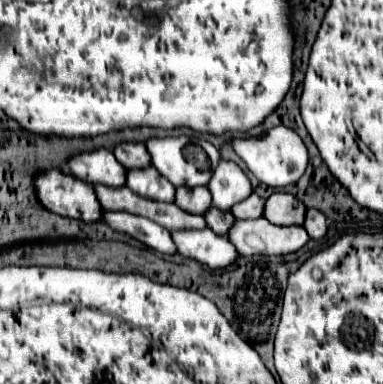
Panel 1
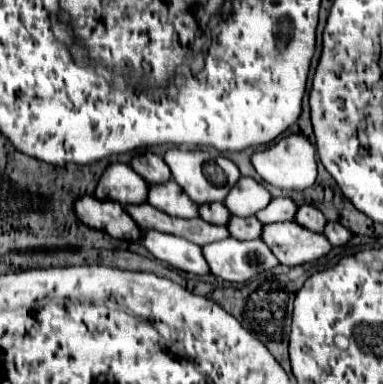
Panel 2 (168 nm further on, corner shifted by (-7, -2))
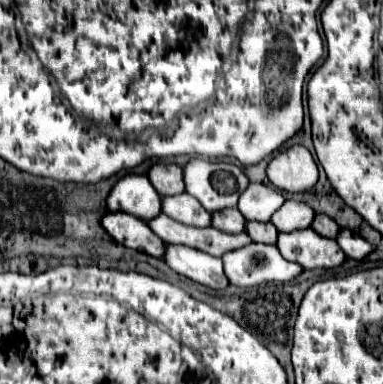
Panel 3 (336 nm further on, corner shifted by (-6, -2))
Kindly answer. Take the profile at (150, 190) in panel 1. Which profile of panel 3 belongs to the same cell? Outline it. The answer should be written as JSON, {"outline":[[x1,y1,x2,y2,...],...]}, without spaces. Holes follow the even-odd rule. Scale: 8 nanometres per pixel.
{"outline":[[188,193,172,195,162,199,162,211,176,219,178,223,186,223,190,227,210,227,212,215]]}

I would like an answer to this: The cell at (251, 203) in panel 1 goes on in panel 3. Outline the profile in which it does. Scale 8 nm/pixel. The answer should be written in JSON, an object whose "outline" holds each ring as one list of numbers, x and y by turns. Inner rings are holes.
{"outline":[[286,201,272,217,272,223,278,231,282,233,290,233,290,231,298,231,298,229,306,229,312,225,314,221,314,209,308,207,306,203,300,201]]}

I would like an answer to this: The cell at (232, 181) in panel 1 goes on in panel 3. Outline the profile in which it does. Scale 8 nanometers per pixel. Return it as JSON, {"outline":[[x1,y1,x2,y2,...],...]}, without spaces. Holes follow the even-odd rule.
{"outline":[[250,183,248,189,240,195,238,209,248,221,270,221,274,211,284,203,282,193,274,191,264,183]]}

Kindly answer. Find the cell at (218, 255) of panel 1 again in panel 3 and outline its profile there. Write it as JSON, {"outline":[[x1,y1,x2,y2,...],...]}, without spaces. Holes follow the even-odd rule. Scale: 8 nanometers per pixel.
{"outline":[[252,243,222,257,224,271,232,285,254,287,260,283,288,283,304,269,298,263,286,261,274,245]]}

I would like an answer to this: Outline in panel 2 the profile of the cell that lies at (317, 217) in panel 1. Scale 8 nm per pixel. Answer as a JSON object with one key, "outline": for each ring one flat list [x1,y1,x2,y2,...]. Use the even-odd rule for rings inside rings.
{"outline":[[327,223,323,235,329,239,331,245,345,245,351,239,351,233,339,223]]}

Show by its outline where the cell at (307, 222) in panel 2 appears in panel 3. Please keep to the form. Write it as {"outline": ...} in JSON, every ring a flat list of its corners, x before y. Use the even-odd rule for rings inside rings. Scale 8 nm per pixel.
{"outline":[[316,215,314,223,312,223,312,229,314,229,318,235,328,237,328,239,336,239,336,235,338,235,338,231,340,231,340,227,336,225,336,221,330,219,330,217,326,217,326,215]]}

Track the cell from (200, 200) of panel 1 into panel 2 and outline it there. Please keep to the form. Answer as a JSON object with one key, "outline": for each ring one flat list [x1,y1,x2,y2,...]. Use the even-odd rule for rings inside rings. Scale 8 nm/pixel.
{"outline":[[203,203,199,205,199,217,215,225,225,225,229,219,229,211,223,203]]}

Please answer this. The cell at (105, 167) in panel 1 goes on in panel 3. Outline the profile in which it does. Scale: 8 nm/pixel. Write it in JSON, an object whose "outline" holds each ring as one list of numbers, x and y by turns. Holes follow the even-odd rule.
{"outline":[[126,175,110,191,108,209,112,213,122,211,142,221,150,221,154,215,162,213,162,197,154,191,146,175]]}

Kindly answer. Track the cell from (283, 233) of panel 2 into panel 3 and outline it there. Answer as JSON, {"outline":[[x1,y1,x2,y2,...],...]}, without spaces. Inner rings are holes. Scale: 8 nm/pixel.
{"outline":[[314,229,280,233,278,235,278,249,282,255,286,255,288,261,300,263,304,269,334,269,346,261,346,253,338,247,338,243,334,239,326,239,326,237,318,235]]}

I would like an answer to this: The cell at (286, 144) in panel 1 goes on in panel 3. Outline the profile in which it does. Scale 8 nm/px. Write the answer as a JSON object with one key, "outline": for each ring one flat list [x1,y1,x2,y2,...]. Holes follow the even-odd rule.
{"outline":[[302,145,278,153,268,165,268,179,282,191,304,193,318,181,318,165]]}

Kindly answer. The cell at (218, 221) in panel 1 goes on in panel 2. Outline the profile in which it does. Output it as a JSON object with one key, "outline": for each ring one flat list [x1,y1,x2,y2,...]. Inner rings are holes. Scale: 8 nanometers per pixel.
{"outline":[[231,215,227,229,235,239,259,239,261,237,261,223,255,217,235,217]]}

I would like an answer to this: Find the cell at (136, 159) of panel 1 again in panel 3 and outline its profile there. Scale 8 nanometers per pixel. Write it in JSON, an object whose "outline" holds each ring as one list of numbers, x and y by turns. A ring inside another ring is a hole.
{"outline":[[172,163,170,165,154,165,148,173,148,179,162,197,178,195,178,193,186,191,182,169]]}

